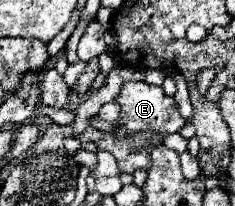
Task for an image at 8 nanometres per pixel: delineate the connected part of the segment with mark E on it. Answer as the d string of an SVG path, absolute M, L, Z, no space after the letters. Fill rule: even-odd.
M127 82L121 88L121 94L117 98L117 102L121 104L121 114L117 120L117 128L121 136L111 136L111 134L103 134L103 132L83 132L81 136L77 136L81 142L95 142L101 150L111 152L117 158L119 170L133 174L139 168L145 168L149 164L149 154L153 146L159 144L161 136L165 132L177 132L179 128L185 126L183 116L179 114L179 106L175 102L173 96L163 94L163 90L159 86L149 86L147 82Z

